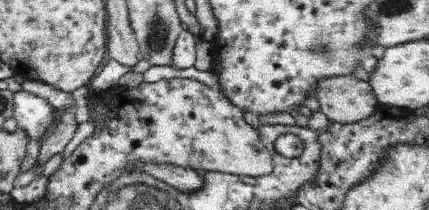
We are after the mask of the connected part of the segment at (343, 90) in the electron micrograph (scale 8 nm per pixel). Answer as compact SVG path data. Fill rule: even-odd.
M335 76L318 83L316 97L330 121L350 124L374 115L381 103L369 82L355 76Z

